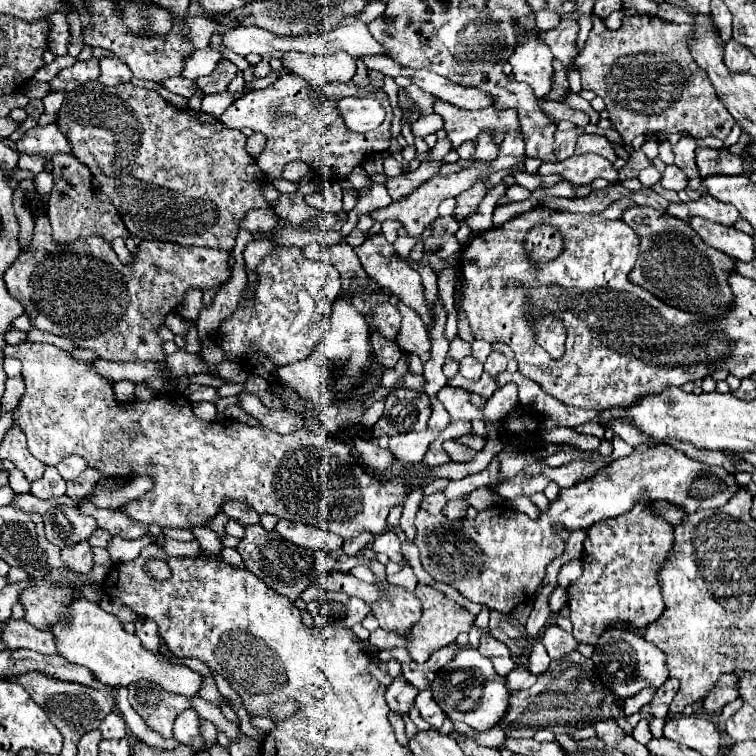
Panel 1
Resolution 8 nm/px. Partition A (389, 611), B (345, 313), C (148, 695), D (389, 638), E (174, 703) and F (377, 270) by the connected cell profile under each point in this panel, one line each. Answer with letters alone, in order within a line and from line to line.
A
B
C E
D
F

